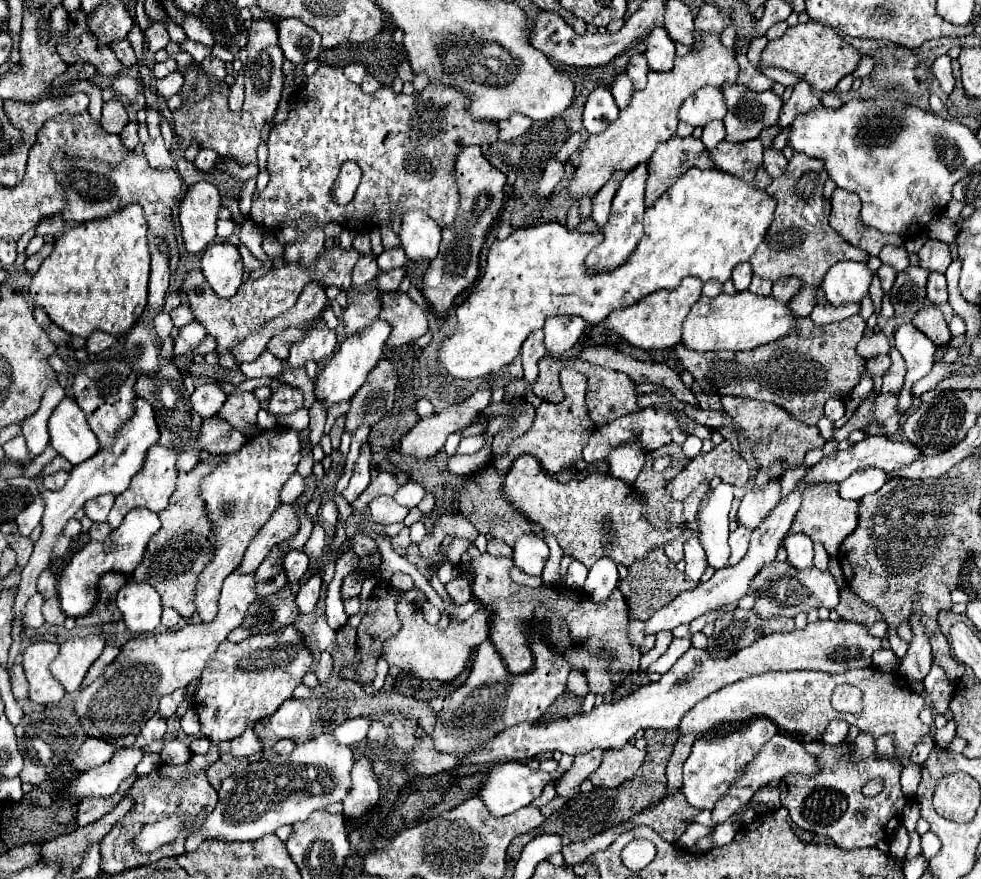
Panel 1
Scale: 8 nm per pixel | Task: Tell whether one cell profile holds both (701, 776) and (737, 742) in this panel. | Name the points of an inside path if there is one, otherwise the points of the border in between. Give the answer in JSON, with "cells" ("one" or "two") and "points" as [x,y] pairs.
{"cells":"one","points":[[717,758]]}

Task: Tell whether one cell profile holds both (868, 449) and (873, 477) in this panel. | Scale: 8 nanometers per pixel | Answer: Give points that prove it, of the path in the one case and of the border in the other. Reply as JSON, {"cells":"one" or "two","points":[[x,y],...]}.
{"cells":"two","points":[[839,483],[861,468],[882,468],[888,473]]}

